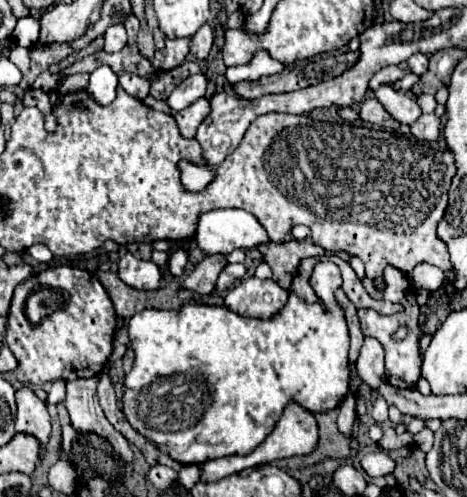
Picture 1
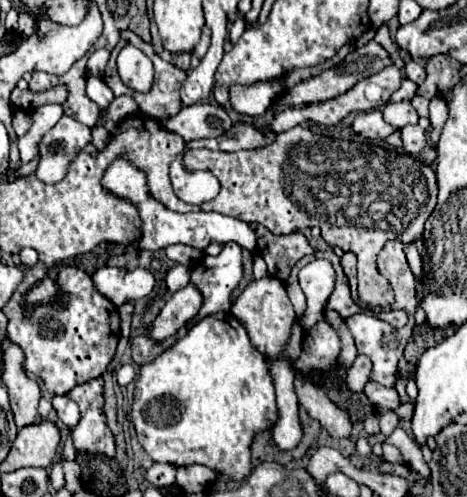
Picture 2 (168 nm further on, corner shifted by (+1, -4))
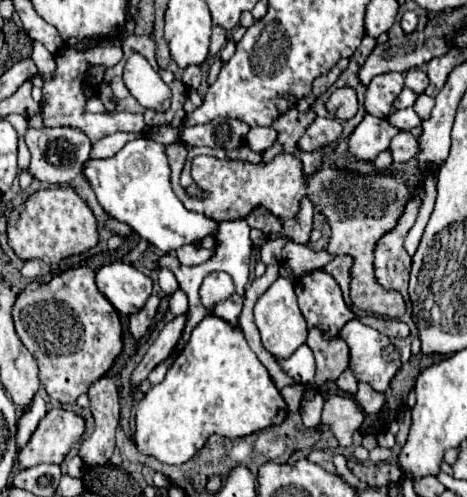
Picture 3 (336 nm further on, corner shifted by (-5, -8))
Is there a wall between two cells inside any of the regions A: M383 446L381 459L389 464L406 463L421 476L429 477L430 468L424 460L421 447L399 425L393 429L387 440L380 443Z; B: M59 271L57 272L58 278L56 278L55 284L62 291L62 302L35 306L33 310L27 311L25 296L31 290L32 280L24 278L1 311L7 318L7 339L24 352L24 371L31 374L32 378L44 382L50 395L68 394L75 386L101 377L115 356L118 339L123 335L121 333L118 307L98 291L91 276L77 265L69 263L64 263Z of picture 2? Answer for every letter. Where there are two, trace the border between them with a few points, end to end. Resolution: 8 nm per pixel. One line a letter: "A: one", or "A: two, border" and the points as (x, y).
A: two, border (385, 442), (393, 445), (401, 453), (404, 462)
B: one

